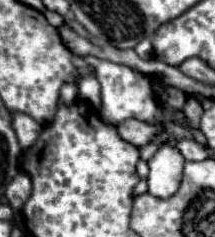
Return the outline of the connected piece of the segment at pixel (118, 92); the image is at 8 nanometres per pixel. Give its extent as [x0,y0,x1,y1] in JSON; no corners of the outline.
[84,56,158,124]

